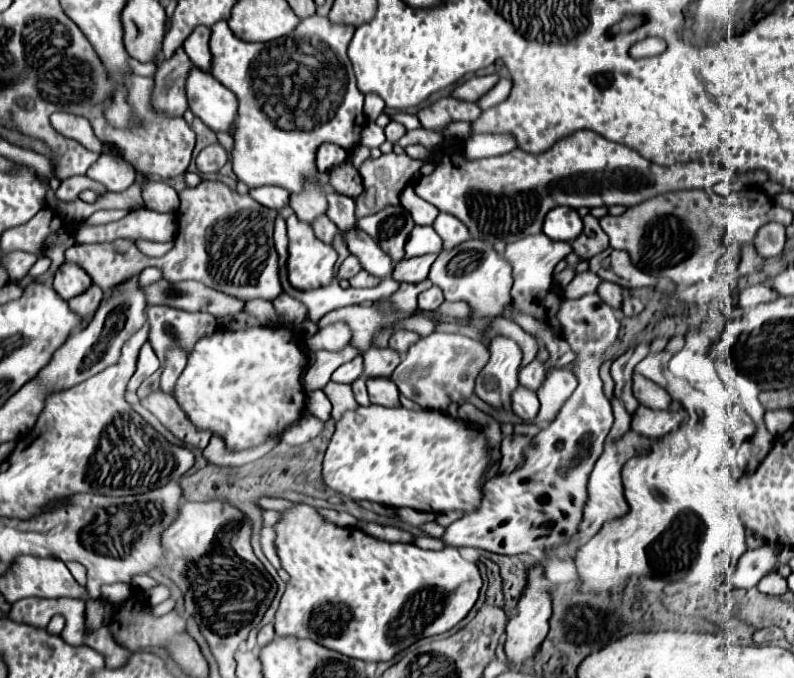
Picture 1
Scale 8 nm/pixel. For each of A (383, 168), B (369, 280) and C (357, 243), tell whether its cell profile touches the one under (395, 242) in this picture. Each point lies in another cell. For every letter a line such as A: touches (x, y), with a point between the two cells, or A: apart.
A: touches (386, 206)
B: apart
C: touches (376, 243)

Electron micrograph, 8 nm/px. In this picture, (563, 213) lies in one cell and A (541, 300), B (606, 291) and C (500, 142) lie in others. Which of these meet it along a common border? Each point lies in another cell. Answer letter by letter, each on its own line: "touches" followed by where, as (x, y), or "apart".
A: touches (553, 239)
B: apart
C: apart

